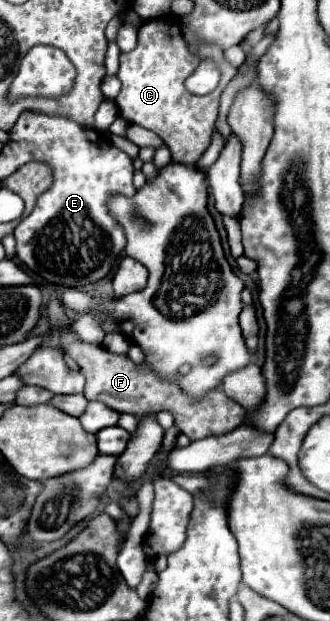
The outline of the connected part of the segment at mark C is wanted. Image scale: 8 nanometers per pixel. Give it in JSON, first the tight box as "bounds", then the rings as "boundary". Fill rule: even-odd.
{"bounds":[115,16,237,163],"boundary":[[[170,16],[165,19],[153,19],[153,21],[147,21],[141,29],[139,29],[139,43],[137,47],[125,55],[120,55],[119,71],[117,73],[118,79],[121,81],[121,92],[118,94],[115,102],[119,109],[119,114],[130,124],[143,125],[147,129],[151,129],[153,133],[161,135],[161,139],[169,145],[171,149],[171,157],[173,161],[177,163],[197,163],[199,157],[203,155],[203,151],[209,147],[211,143],[211,133],[213,133],[213,127],[215,127],[215,121],[217,121],[217,109],[219,109],[219,95],[221,91],[227,87],[227,83],[233,79],[233,75],[237,73],[235,67],[231,67],[225,59],[223,59],[223,51],[217,49],[217,47],[203,47],[197,55],[191,55],[187,51],[187,45],[185,45],[185,39],[183,39],[182,22],[179,17]],[[201,59],[213,59],[219,67],[219,73],[221,73],[221,81],[217,85],[215,91],[199,97],[199,95],[191,95],[189,91],[185,91],[183,87],[183,81],[185,77],[189,77],[197,65],[201,63]]]}

